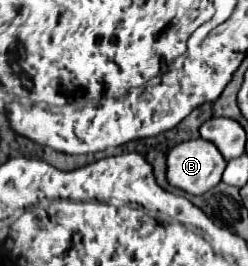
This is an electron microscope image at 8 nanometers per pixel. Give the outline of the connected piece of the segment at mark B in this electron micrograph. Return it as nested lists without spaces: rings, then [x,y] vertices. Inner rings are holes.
[[[190,139],[170,149],[166,179],[172,187],[190,195],[202,195],[220,183],[226,161],[214,143]]]

